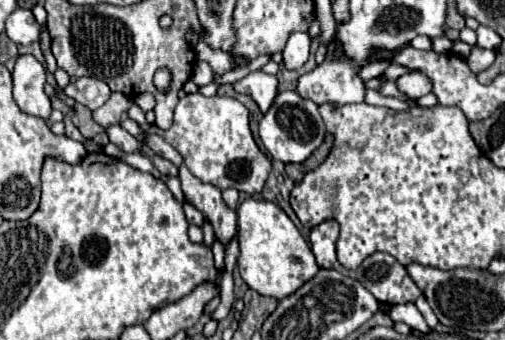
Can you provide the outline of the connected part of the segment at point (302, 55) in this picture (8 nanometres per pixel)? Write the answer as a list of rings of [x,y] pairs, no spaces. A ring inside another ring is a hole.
[[[293,32],[282,52],[283,63],[289,70],[301,68],[309,58],[311,40],[305,32]]]

